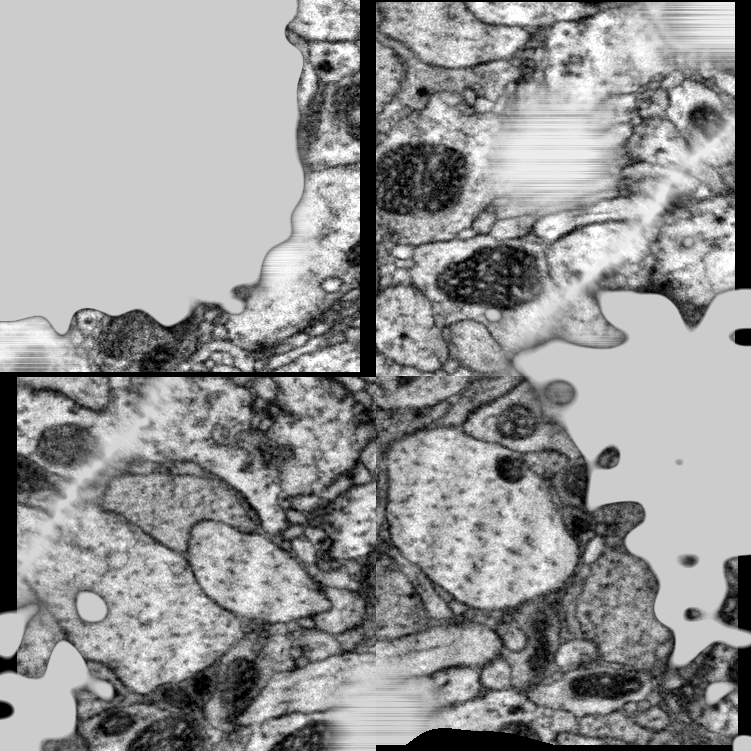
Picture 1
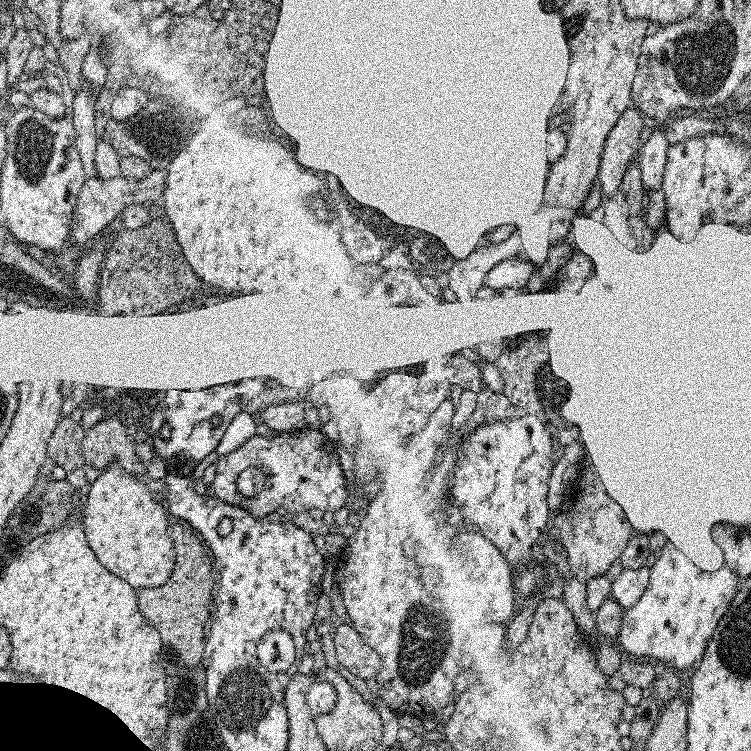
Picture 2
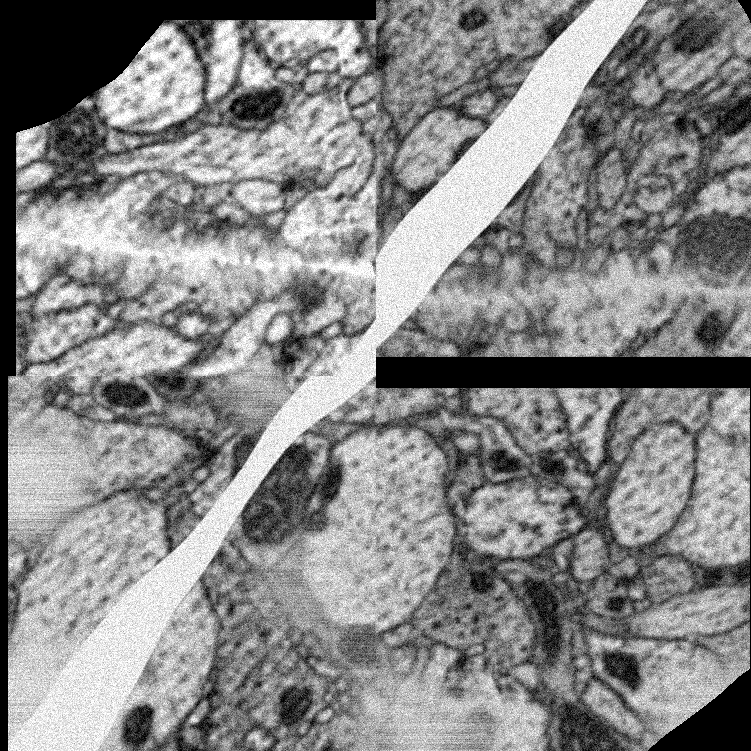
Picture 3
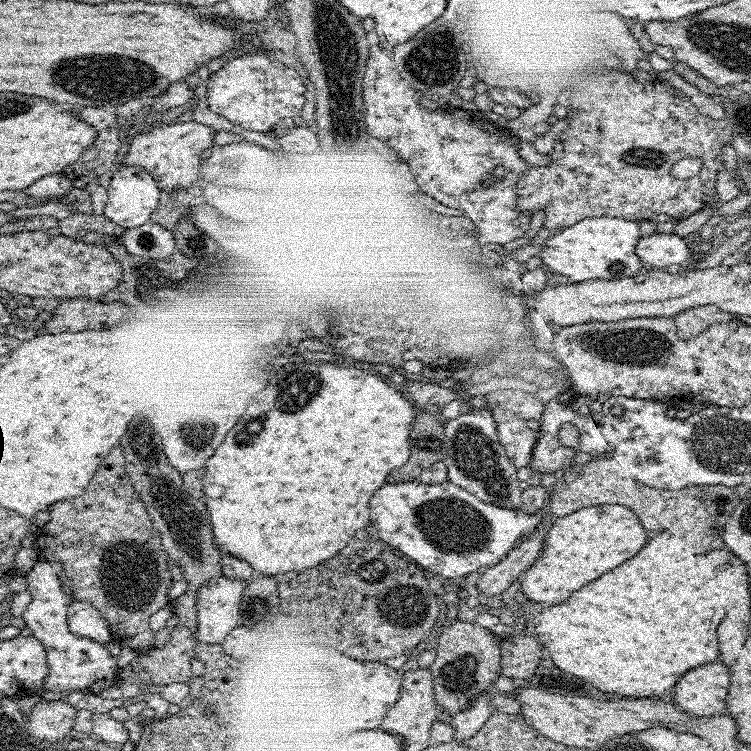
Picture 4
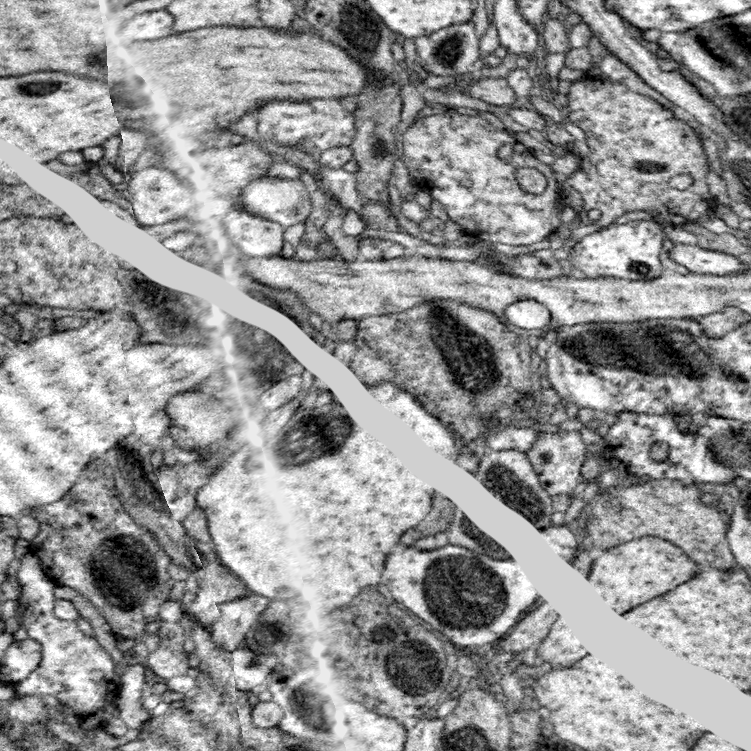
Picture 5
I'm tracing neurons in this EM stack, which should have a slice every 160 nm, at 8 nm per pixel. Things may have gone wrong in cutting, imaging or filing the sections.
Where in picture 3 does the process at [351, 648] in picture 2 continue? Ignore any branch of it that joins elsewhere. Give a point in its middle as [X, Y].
[612, 180]

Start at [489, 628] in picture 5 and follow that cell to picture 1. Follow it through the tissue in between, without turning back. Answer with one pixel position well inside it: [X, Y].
[361, 520]

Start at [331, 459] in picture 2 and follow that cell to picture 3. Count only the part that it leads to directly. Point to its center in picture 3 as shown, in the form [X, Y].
[532, 414]

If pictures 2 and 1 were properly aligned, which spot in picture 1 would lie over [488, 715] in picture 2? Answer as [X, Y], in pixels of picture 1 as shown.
[434, 203]

